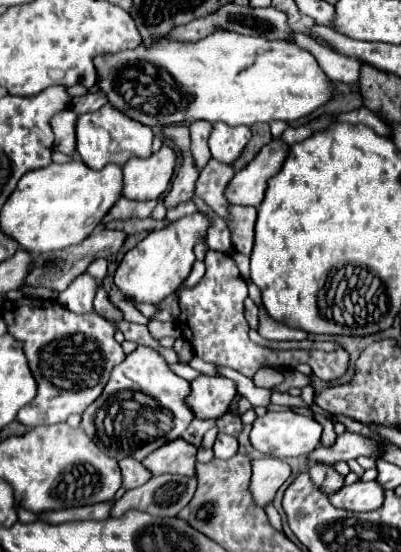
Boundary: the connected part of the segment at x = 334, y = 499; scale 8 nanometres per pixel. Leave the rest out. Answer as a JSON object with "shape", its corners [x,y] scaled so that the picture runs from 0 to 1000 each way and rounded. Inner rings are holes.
{"shape":[[[895,870],[875,880],[855,880],[820,906],[835,920],[880,924],[880,928],[925,928],[950,920],[960,906],[960,888],[950,884],[950,877],[940,877],[940,870],[925,873]]]}

